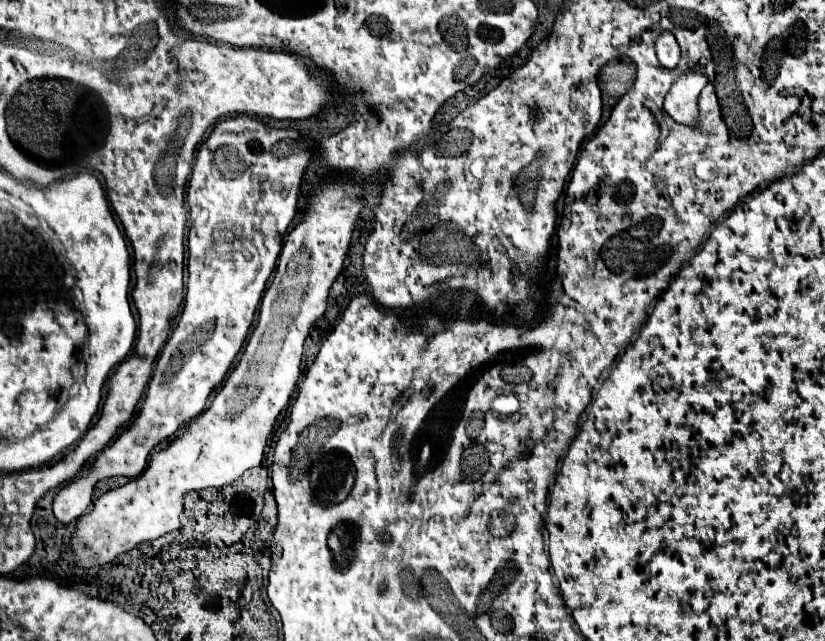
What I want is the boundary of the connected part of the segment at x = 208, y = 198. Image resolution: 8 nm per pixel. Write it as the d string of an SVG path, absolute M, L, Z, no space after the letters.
M236 115L220 121L210 137L200 145L196 155L196 169L192 169L188 181L188 207L190 207L190 231L188 231L188 283L182 315L156 359L156 369L146 389L146 399L140 413L134 417L128 429L124 429L98 457L92 461L88 475L74 477L54 497L52 511L62 523L72 523L86 513L92 501L92 489L106 477L138 477L152 453L152 449L174 435L182 425L192 421L206 409L208 395L220 385L232 367L234 357L244 345L250 325L254 321L256 307L262 299L266 281L274 271L276 259L282 249L282 237L290 221L296 215L296 201L300 193L300 181L306 165L312 159L310 145L294 129L274 129L250 115Z

